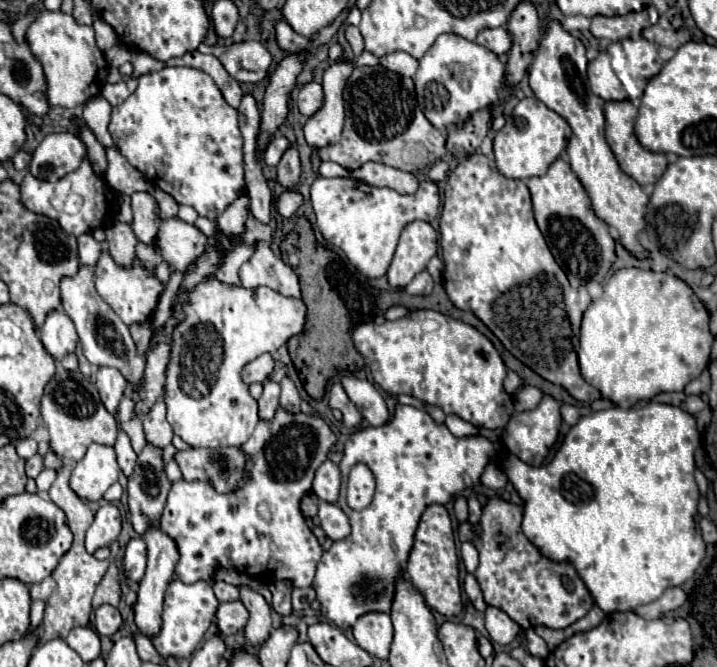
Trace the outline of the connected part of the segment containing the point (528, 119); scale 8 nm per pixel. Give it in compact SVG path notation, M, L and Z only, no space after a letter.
M537 97L521 99L513 109L513 113L507 117L505 127L495 135L495 141L493 141L493 153L495 153L495 163L499 173L511 179L545 175L549 165L567 147L569 135L571 135L571 127L561 115L557 115Z

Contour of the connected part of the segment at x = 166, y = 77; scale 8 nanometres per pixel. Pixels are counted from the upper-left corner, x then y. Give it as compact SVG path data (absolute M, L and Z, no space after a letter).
M165 67L161 71L139 77L137 89L121 105L113 107L109 133L121 155L133 167L137 167L145 179L173 195L177 203L193 207L203 217L217 219L245 187L237 109L227 105L215 81L203 71L191 67Z

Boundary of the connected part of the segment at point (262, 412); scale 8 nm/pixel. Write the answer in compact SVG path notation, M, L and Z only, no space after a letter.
M265 381L263 395L259 399L259 417L263 421L271 421L277 409L279 409L279 385L275 381Z

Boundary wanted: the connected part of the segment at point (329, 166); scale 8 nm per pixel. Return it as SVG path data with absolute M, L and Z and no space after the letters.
M331 161L322 162L318 173L323 177L349 177L349 171L347 169Z

